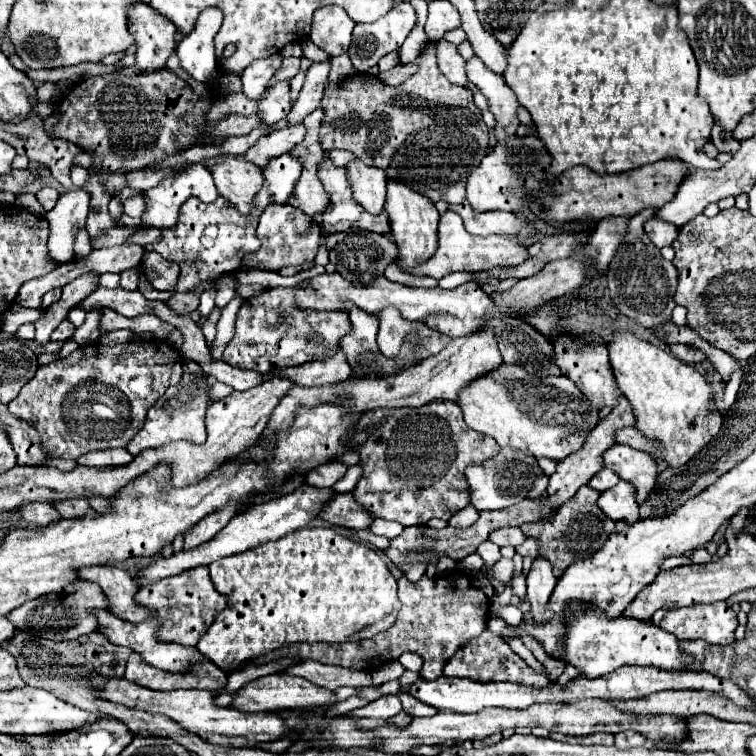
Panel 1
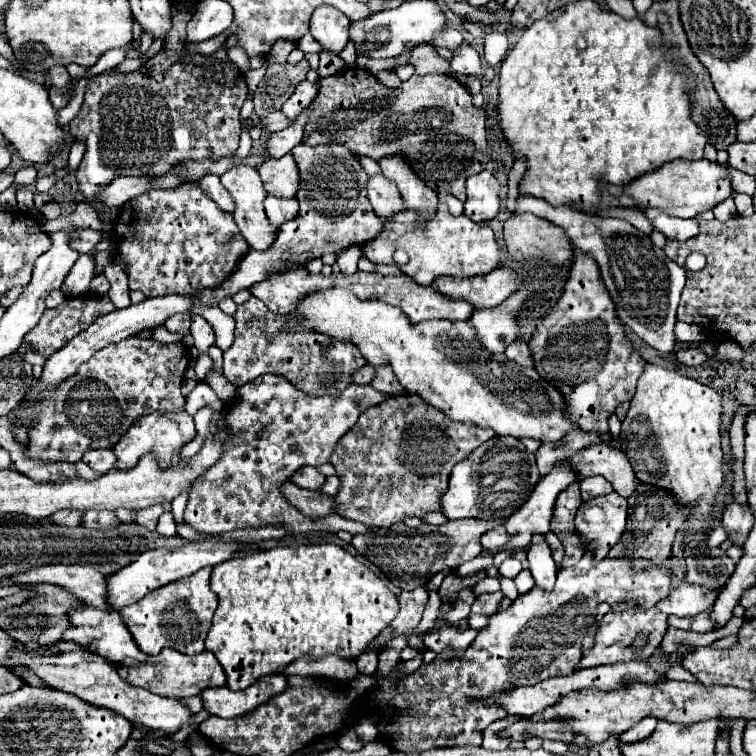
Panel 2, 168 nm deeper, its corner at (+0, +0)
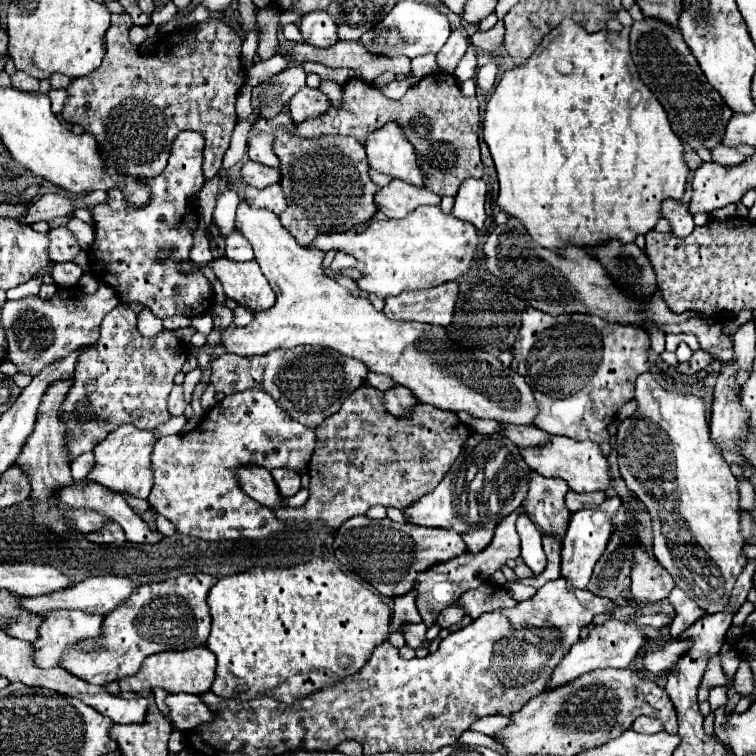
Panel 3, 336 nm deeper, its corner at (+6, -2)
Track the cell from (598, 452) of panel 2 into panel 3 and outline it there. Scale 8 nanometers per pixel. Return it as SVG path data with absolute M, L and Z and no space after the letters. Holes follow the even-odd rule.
M552 436L544 448L520 448L520 454L524 456L526 464L544 476L558 476L566 480L570 490L574 492L594 492L594 490L606 490L610 486L608 478L608 462L600 452L600 446L596 442L584 440L572 440L564 436Z

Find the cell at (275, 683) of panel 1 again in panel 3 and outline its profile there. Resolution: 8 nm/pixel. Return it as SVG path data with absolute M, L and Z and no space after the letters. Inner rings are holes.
M184 692L168 694L168 698L164 702L170 708L172 726L178 732L192 730L198 724L204 724L204 722L212 720L210 708L196 694L184 694Z

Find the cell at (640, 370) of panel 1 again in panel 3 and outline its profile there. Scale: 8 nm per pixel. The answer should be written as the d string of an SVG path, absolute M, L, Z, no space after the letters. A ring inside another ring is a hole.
M650 372L638 376L634 398L638 402L638 412L620 422L616 434L620 474L628 490L644 502L652 518L656 560L670 572L676 586L682 588L702 610L708 614L722 612L728 606L736 576L740 576L744 564L748 564L748 558L742 552L746 538L740 532L738 482L722 454L716 452L716 444L712 444L702 398L662 390Z

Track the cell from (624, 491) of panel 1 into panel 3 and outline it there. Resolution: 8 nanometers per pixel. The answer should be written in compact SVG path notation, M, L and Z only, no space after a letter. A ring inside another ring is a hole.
M612 496L612 498L606 498L594 510L580 510L580 512L572 514L566 536L562 540L562 568L560 568L560 576L568 580L568 588L586 588L588 586L592 568L598 562L598 558L604 554L606 544L612 536L612 516L620 508L620 504L622 504L622 500L618 496Z

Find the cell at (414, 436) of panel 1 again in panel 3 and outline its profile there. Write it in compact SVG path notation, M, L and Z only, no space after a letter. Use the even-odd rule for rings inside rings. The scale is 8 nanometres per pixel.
M364 386L354 390L342 404L340 412L332 414L324 424L316 428L316 448L312 460L308 464L310 482L310 498L302 508L272 508L276 518L282 524L314 524L322 522L328 528L336 530L342 522L352 516L366 514L368 508L382 504L394 508L408 508L420 496L430 494L444 474L450 470L454 460L458 458L462 444L470 436L470 428L458 420L454 412L444 412L430 404L416 404L416 412L410 418L396 418L384 408L384 394L372 386Z

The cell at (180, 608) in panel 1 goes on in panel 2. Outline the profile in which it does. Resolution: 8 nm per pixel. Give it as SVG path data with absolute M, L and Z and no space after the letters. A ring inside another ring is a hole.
M202 568L190 578L170 582L170 586L162 586L162 590L154 590L140 602L120 610L124 624L130 628L130 634L146 654L154 656L164 648L174 648L182 654L194 656L204 650L204 640L218 606L218 596L210 590L210 572L212 568Z

